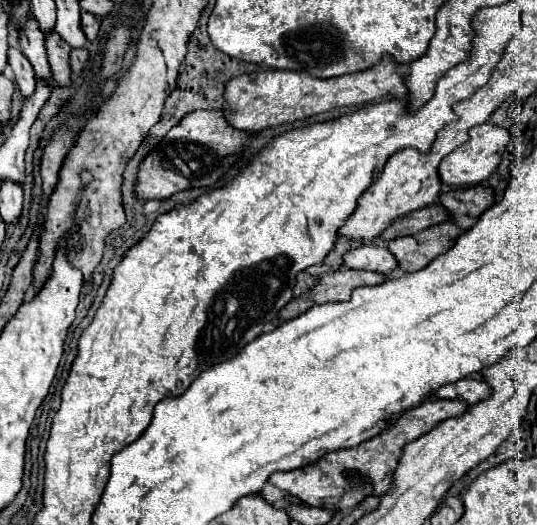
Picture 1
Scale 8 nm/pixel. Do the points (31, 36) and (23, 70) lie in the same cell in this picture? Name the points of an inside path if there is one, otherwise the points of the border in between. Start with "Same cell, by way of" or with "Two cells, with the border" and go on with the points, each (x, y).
Two cells, with the border (17, 45), (21, 49), (21, 52), (29, 59), (29, 62), (31, 62), (31, 64), (33, 65), (37, 79)

